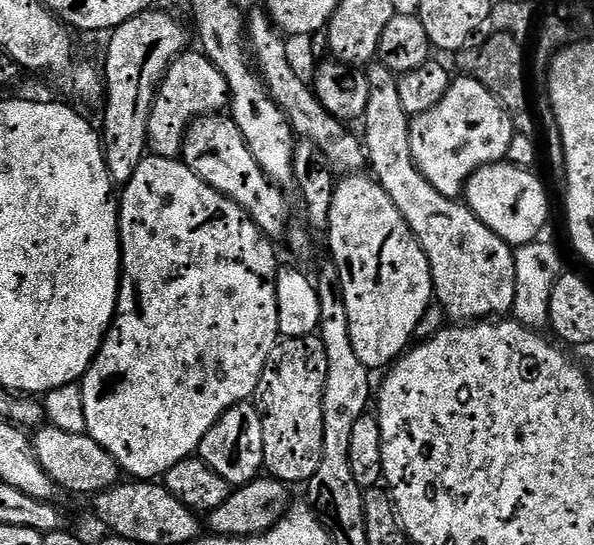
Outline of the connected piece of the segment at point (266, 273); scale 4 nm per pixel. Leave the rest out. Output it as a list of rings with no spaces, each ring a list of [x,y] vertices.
[[[147,156],[123,190],[126,191],[123,194],[121,191],[118,212],[118,237],[122,240],[118,308],[114,311],[114,321],[110,323],[106,339],[80,383],[84,396],[84,420],[86,433],[114,457],[119,471],[126,473],[127,470],[134,480],[158,480],[185,458],[195,457],[202,449],[204,436],[208,436],[208,432],[232,407],[249,403],[257,395],[270,353],[280,341],[276,308],[276,280],[280,263],[274,255],[275,243],[262,233],[262,229],[234,203],[234,199],[225,198],[215,186],[208,185],[205,177],[185,161]]]

